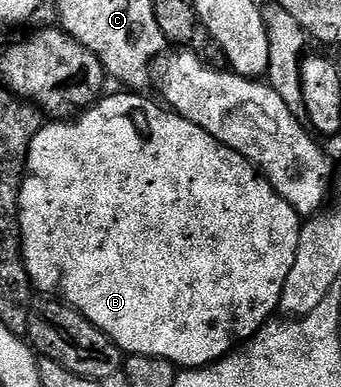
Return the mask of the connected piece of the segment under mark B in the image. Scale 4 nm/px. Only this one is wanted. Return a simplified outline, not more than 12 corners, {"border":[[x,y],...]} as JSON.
{"border":[[121,90],[33,136],[34,289],[206,368],[278,311],[302,217]]}

